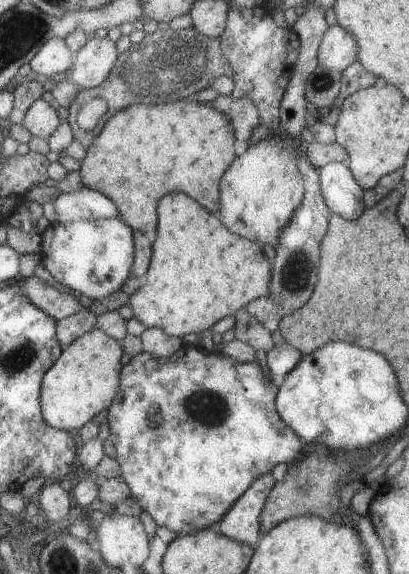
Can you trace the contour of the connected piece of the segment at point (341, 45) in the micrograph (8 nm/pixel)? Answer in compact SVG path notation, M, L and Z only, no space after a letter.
M337 24L328 27L321 37L315 59L317 59L317 65L325 69L344 71L357 60L355 39L351 39L351 35Z

